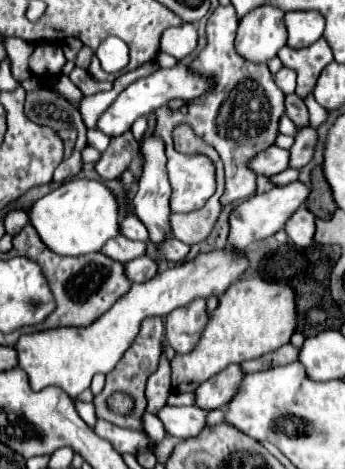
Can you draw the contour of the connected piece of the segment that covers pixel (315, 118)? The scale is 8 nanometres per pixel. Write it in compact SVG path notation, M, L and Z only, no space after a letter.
M312 93L304 99L304 102L309 111L310 125L312 127L316 128L327 120L327 110L316 102Z

